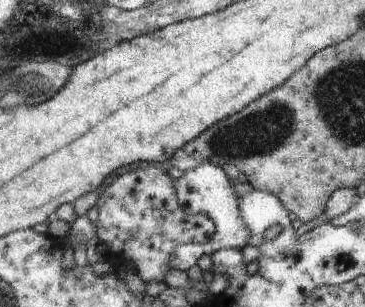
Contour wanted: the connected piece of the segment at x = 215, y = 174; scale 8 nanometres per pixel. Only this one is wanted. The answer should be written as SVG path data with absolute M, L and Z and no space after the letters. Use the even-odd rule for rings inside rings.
M202 164L196 169L184 172L175 180L178 181L177 201L182 201L182 205L186 205L186 213L209 217L210 221L213 221L216 226L216 231L208 239L208 243L178 245L178 253L174 253L174 269L186 271L188 268L192 268L202 255L210 256L212 253L225 248L241 250L248 245L246 243L248 231L246 231L246 227L242 223L242 217L238 213L239 197L236 196L236 193L232 193L232 187L230 187L228 179L222 175L222 171L218 167Z

